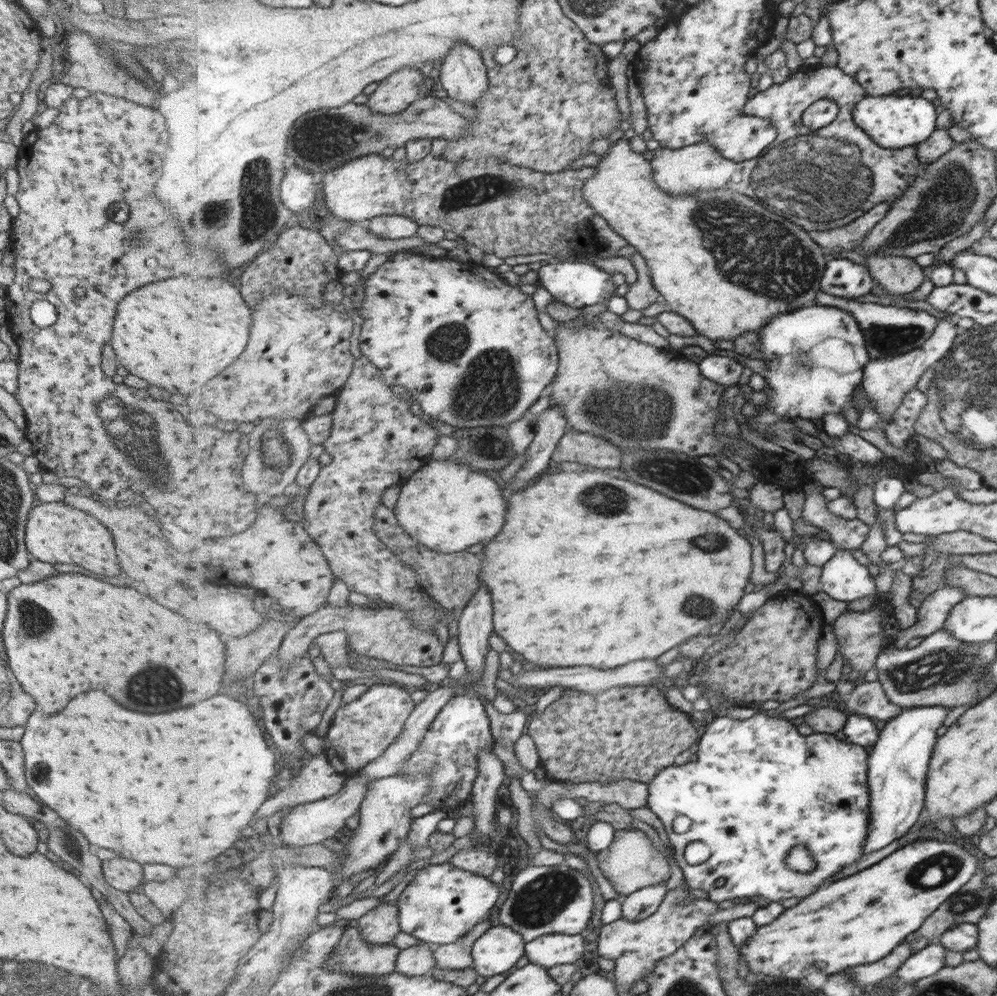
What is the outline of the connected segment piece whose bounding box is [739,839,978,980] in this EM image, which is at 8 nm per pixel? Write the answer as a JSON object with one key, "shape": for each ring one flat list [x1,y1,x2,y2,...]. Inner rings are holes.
{"shape":[[912,839,877,864,817,890,813,896,801,900,795,908,785,910,777,922,758,928,747,944,739,948,740,960,748,964,750,972,758,973,761,977,779,976,793,980,805,978,813,974,813,970,831,976,857,964,875,962,889,954,907,934,919,930,923,926,923,918,927,919,945,899,959,891,976,874,978,868,975,855,976,851,965,850,954,842]]}

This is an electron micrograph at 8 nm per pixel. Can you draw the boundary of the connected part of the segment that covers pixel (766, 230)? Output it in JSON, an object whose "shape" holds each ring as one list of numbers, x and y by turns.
{"shape":[[624,138,611,143,608,151,609,153,600,157,600,162,597,165,597,175,585,183,585,200,588,200,588,203,596,210,599,216,607,220,615,232,621,234,630,243,631,247,634,247,638,253,641,253,646,258,654,285,665,298,666,304,670,305,677,314,690,320,699,335,706,336,712,341,735,341,738,336,746,332,759,332,771,320,771,316,775,316,775,312,777,314,785,314,785,312,793,312,797,308,807,308,807,306,812,307,815,304,815,300,820,296,820,292,823,291,821,281,824,279,823,274,827,270,828,262,823,248,809,236,809,231,799,226,793,220,783,218,783,214,773,212,760,200,755,200,750,196,745,196,732,190,710,190,710,192,701,190,693,195,678,194,677,196,665,192,655,182,652,162,645,160,643,153,633,152,633,148,629,146,629,141]]}

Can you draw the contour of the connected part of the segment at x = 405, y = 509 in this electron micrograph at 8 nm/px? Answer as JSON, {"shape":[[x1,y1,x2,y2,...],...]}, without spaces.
{"shape":[[445,459,429,461,400,488,394,513,398,523,417,542,427,548,447,554,467,550,473,544,479,544,499,536,507,524,508,504,503,500,503,483,490,472,472,470,467,464]]}

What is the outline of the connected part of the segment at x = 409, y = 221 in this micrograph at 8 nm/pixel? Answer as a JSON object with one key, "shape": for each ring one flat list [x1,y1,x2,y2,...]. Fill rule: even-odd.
{"shape":[[385,215,371,219,366,223,369,230,379,238,409,238,416,236,420,224,412,218,403,215]]}

